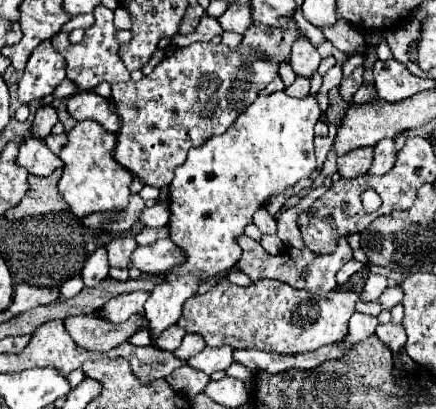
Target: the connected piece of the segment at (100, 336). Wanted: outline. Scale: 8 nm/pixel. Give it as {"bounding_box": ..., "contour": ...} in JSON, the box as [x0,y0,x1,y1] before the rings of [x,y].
{"bounding_box":[65,311,147,351],"contour":[[[99,311],[81,317],[67,317],[65,327],[79,349],[87,351],[111,351],[113,347],[125,343],[139,329],[147,329],[147,317],[135,315],[125,323],[111,323],[101,317]]]}

